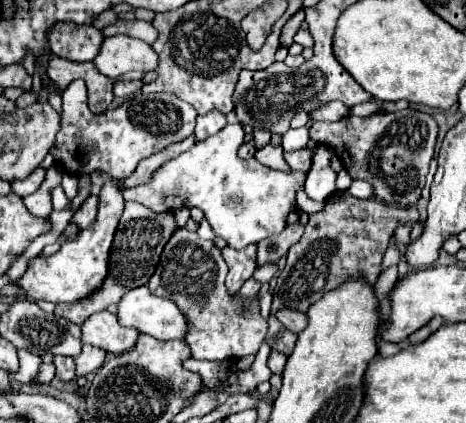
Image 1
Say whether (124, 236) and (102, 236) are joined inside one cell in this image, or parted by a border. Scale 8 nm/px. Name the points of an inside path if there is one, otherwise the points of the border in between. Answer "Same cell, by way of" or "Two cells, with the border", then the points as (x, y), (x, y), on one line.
Two cells, with the border (60, 304), (80, 301), (96, 292), (98, 286), (102, 285), (108, 273), (108, 256), (113, 244), (114, 234), (126, 202)

